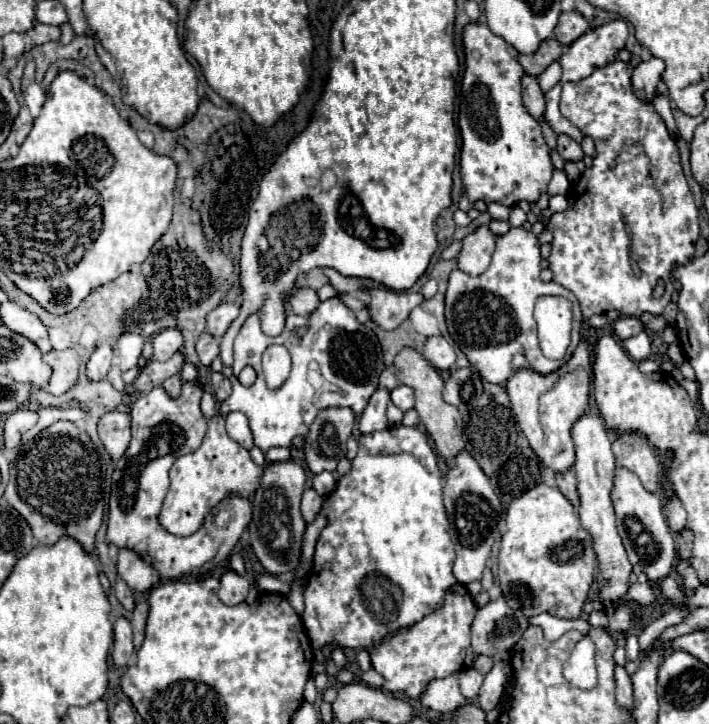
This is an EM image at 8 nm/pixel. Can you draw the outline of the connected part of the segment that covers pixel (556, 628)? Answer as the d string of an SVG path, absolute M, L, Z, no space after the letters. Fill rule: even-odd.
M547 612L539 614L537 618L531 618L529 620L531 624L537 624L543 628L543 634L547 640L557 640L559 636L563 636L565 632L569 630L579 630L581 634L587 634L591 624L587 620L563 620L563 618L557 618L557 616L551 616Z

